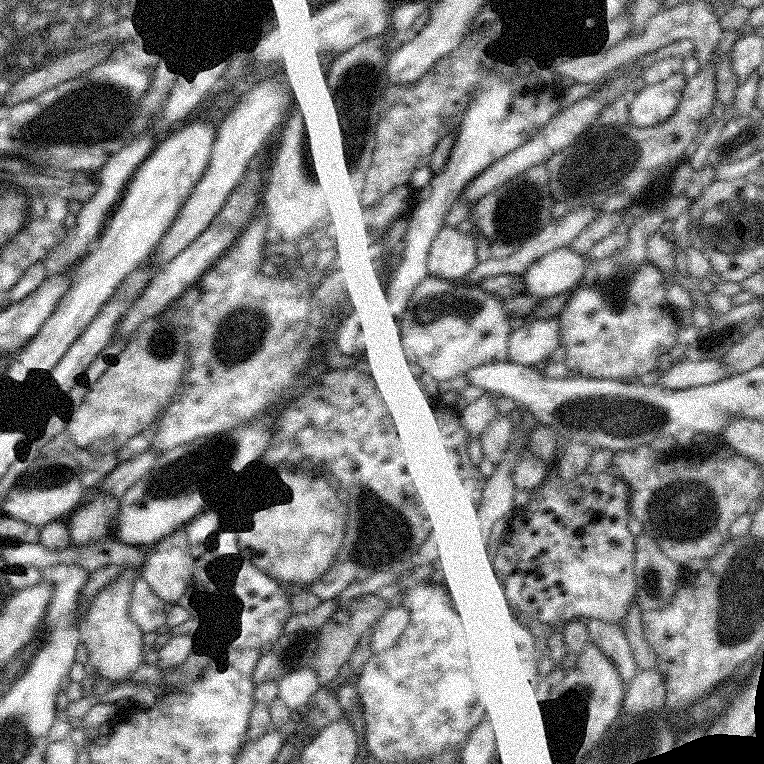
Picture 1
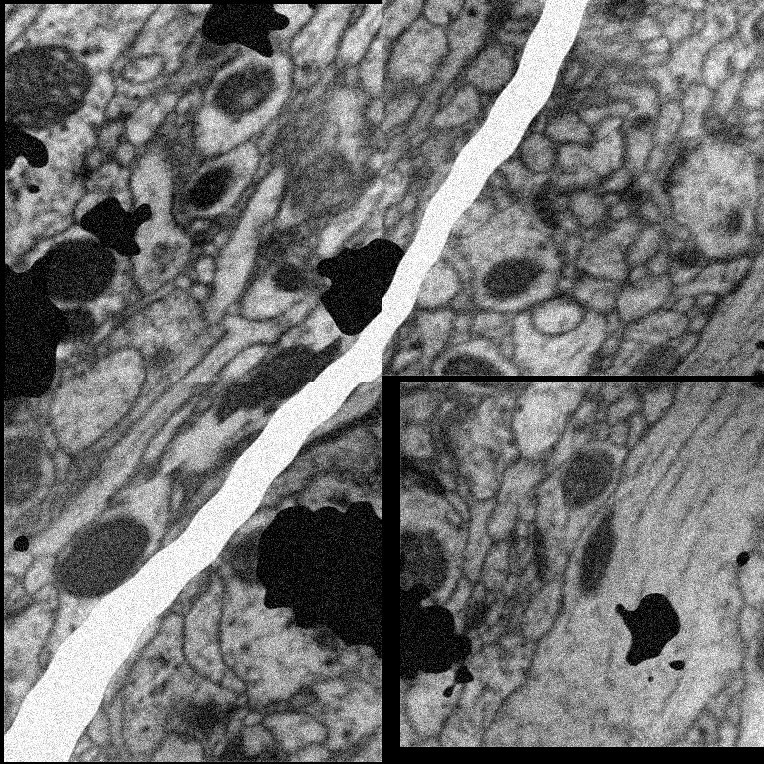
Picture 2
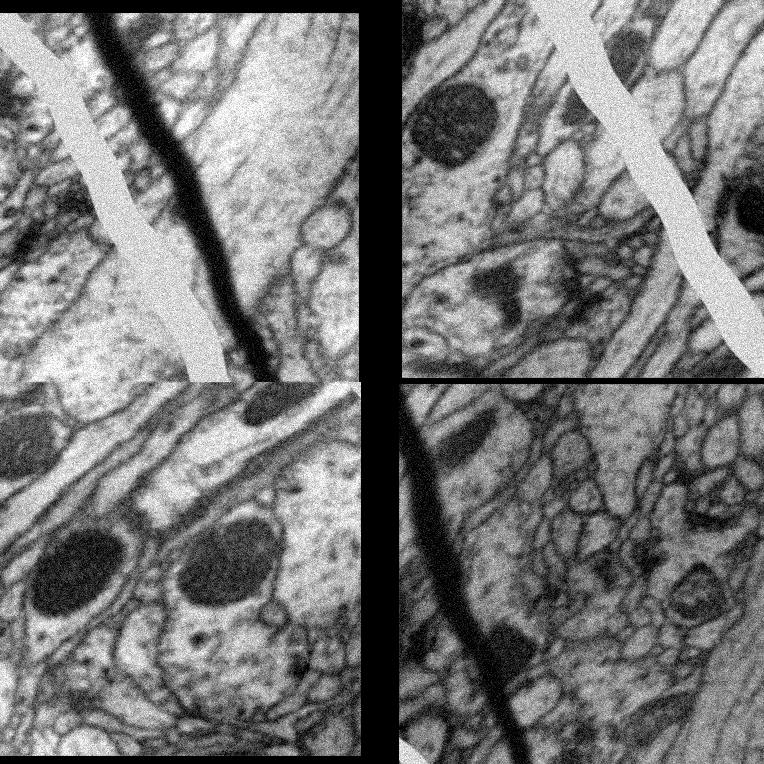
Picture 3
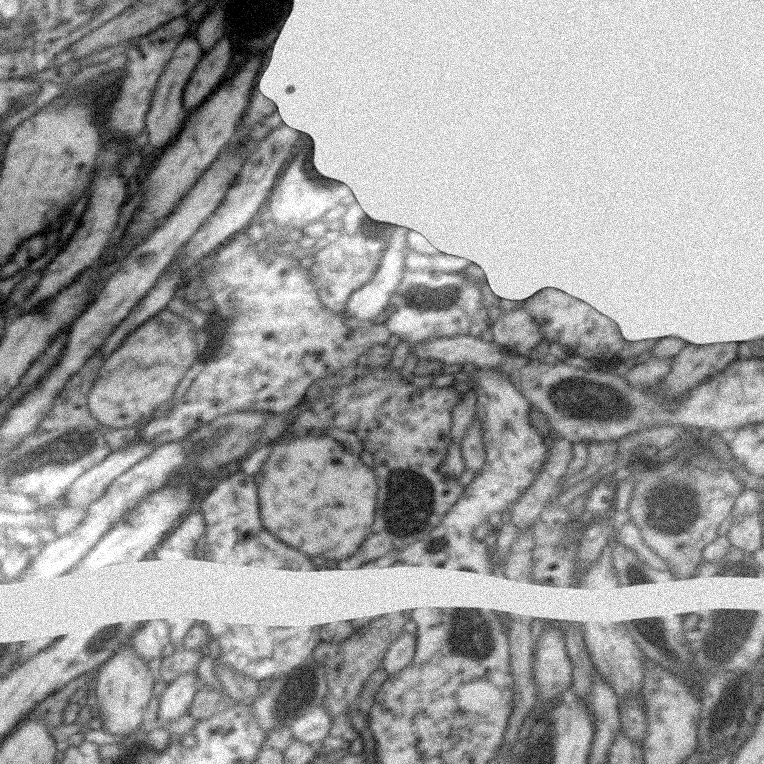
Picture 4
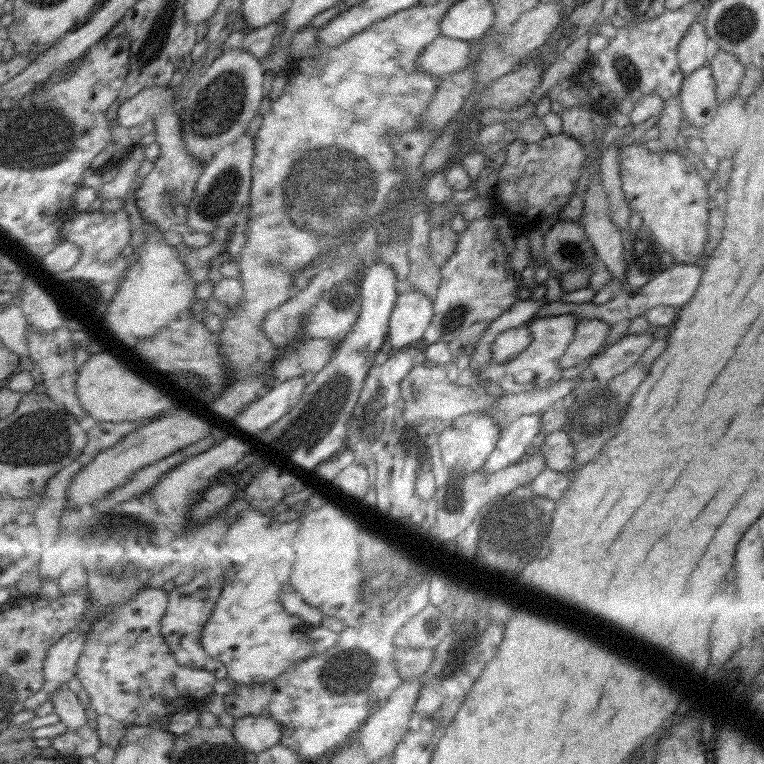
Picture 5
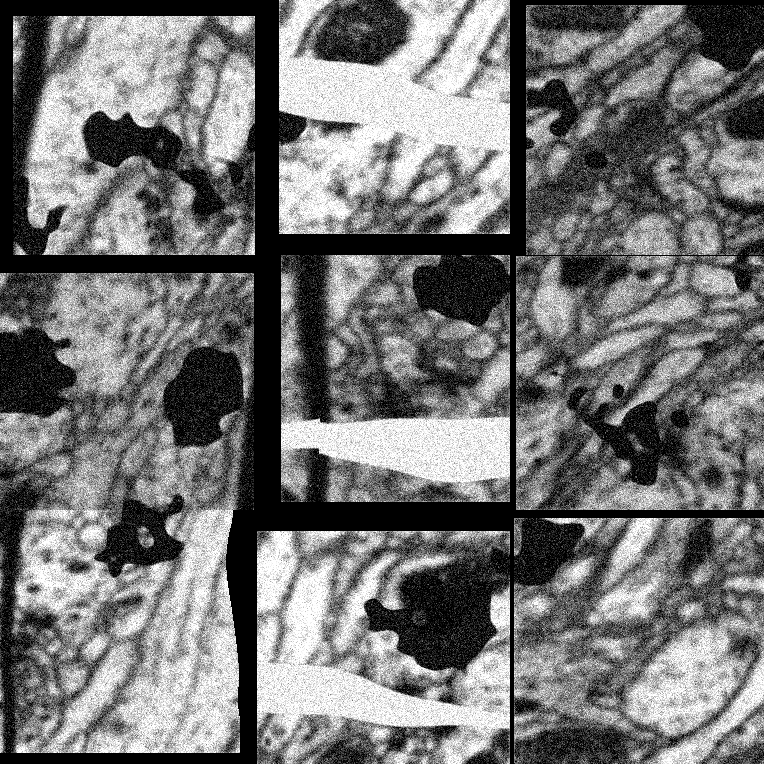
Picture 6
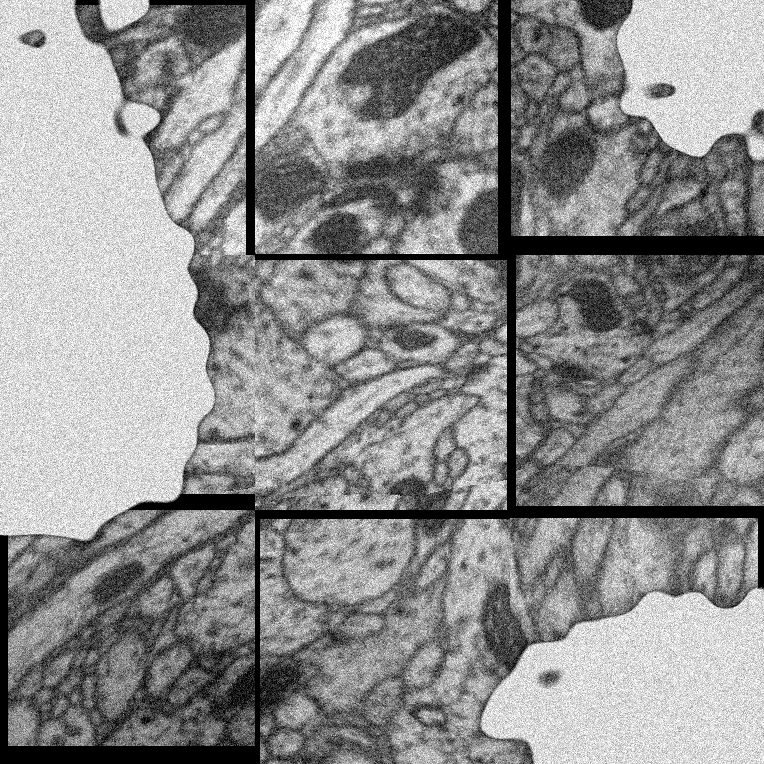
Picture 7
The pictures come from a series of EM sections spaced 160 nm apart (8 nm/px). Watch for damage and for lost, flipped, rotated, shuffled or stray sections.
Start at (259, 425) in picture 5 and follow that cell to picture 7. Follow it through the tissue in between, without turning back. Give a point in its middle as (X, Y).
(332, 342)

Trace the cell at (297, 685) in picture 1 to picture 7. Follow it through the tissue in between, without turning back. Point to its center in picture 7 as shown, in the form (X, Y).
(291, 714)

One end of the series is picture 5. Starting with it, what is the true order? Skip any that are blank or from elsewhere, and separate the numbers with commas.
5, 2, 3, 6, 7, 4, 1

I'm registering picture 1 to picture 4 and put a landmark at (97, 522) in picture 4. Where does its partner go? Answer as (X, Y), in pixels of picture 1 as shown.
(78, 556)

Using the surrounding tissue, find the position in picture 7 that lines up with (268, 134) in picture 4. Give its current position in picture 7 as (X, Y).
(230, 144)

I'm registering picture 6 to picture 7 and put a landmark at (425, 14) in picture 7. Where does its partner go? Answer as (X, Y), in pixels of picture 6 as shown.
(481, 549)

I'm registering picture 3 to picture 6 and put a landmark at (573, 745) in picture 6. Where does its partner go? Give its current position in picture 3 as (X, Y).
(30, 439)

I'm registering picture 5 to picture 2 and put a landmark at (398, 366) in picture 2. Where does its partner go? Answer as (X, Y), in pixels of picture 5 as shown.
(377, 400)

